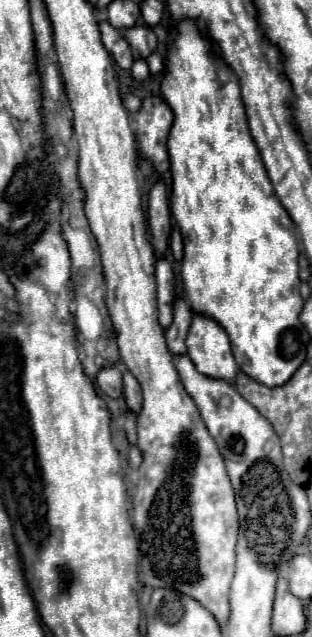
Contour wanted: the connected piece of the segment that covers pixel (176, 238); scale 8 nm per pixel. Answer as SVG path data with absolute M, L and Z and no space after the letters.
M174 228L174 232L172 232L170 248L172 248L172 254L174 254L176 262L182 262L182 256L184 256L184 244L182 244L182 236L180 236L180 230L178 230L178 228Z

